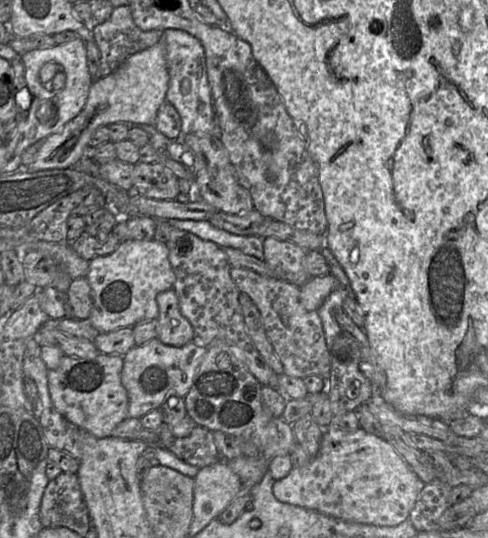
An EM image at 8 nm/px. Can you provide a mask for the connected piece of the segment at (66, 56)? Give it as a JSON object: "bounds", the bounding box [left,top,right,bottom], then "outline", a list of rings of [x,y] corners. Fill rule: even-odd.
{"bounds":[19,37,92,129],"outline":[[[76,37],[68,43],[55,45],[47,49],[32,50],[19,56],[24,65],[26,85],[32,97],[28,112],[36,114],[40,121],[48,121],[50,125],[56,123],[57,129],[61,129],[66,123],[75,118],[83,109],[88,98],[92,77],[87,66],[85,43],[80,37]],[[47,62],[55,62],[63,68],[66,80],[62,90],[48,91],[40,82],[40,68]]]}

